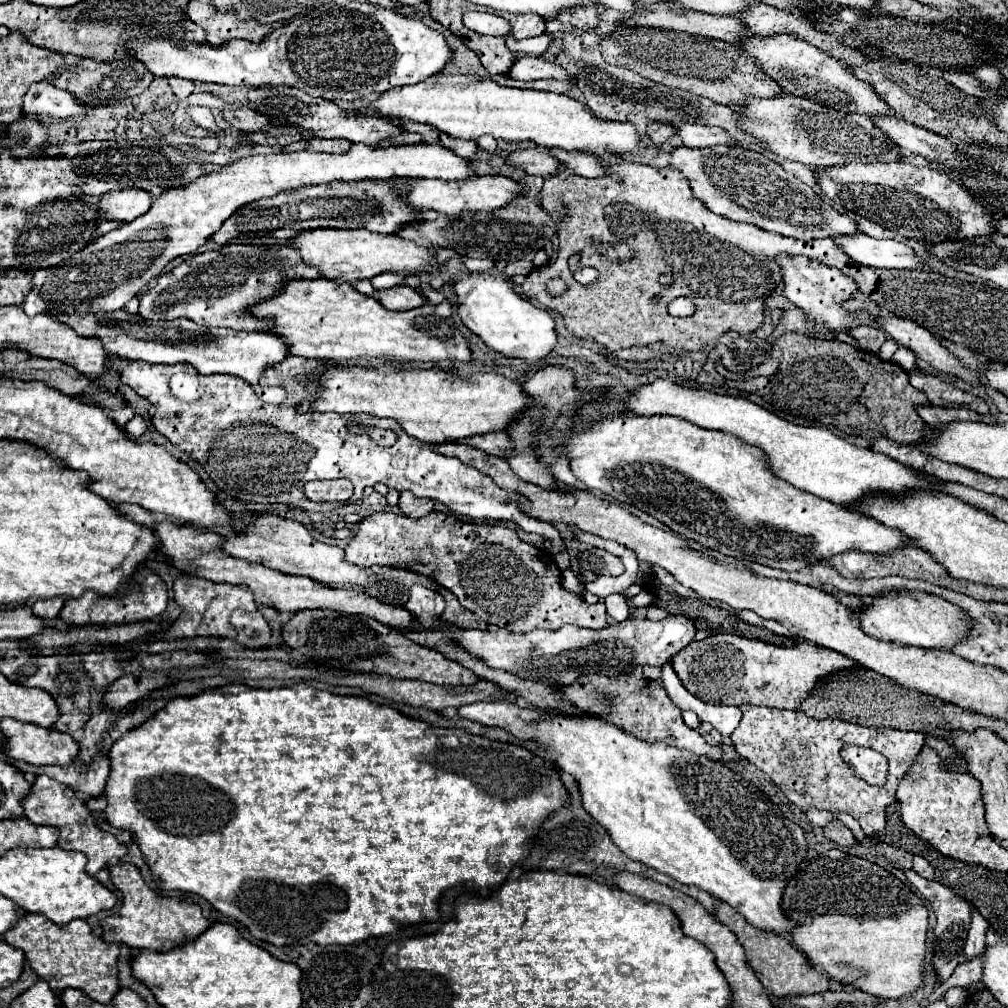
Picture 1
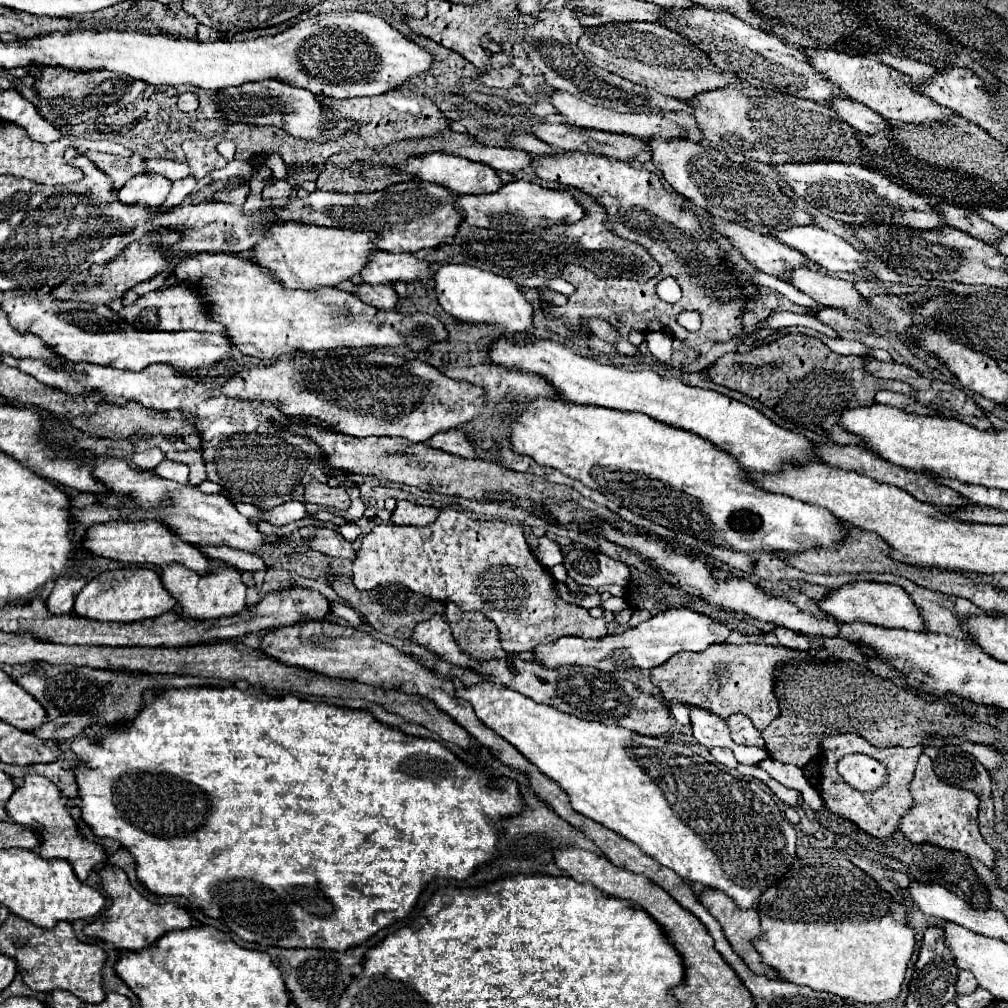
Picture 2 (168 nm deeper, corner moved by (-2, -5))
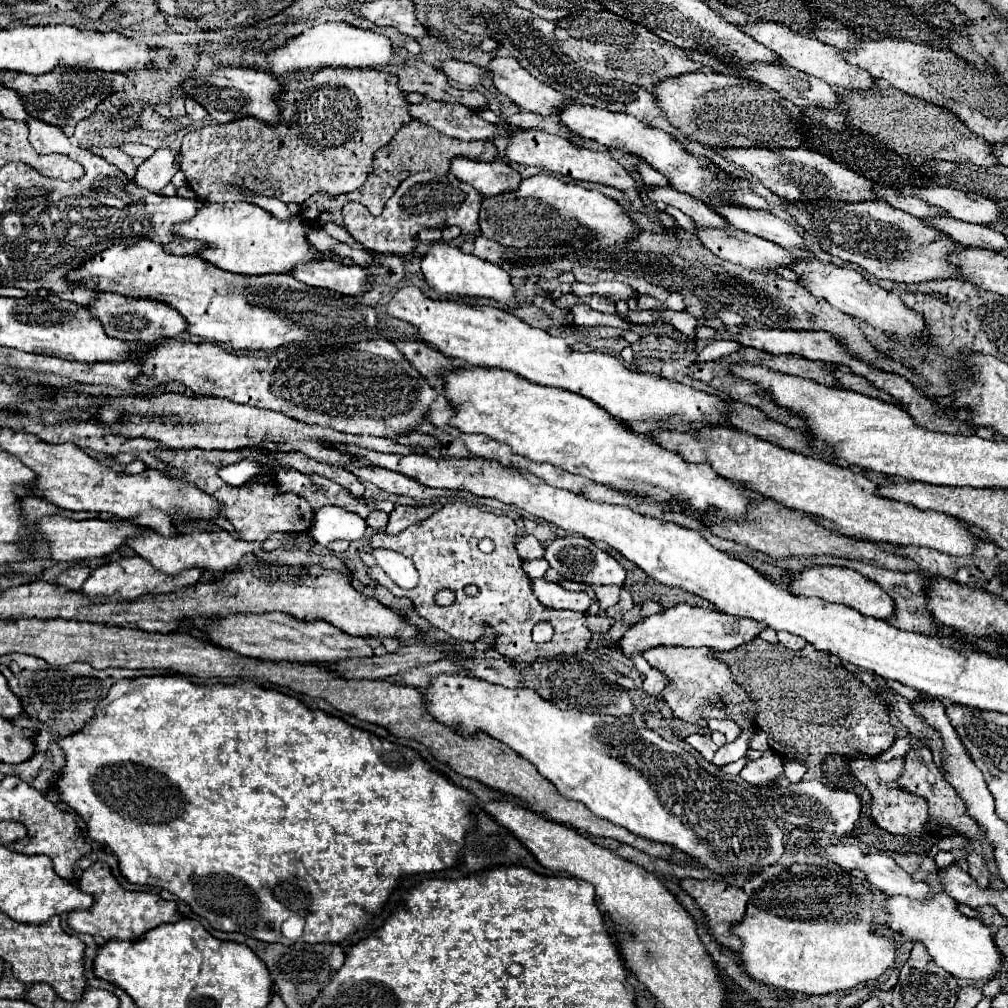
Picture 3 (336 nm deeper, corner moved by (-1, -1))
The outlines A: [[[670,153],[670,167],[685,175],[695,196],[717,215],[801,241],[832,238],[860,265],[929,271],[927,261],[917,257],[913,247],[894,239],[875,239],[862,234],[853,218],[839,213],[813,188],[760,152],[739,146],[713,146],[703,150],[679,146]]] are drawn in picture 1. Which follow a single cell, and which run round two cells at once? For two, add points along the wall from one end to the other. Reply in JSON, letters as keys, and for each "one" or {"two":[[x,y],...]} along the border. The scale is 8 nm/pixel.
{"A":{"two":[[861,234],[840,234],[831,237]]}}

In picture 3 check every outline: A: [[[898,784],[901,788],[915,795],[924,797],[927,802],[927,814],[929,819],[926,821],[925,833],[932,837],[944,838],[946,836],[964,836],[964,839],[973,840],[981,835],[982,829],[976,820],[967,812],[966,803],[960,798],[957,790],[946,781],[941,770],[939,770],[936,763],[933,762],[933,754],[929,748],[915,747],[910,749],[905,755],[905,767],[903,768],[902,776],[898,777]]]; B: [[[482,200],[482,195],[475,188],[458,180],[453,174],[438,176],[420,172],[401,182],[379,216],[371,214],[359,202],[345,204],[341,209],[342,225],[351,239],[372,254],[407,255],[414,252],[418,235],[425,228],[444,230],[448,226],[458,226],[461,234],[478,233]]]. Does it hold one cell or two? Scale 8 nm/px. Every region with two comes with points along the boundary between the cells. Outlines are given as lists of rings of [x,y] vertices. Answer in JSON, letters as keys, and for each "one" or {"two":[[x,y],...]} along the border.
{"A":"one","B":"one"}

